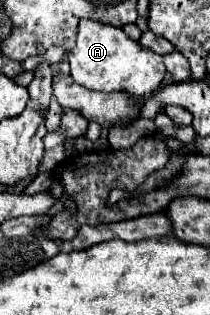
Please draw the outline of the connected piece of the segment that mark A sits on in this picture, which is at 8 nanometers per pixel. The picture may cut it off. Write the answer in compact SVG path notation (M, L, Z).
M91 19L79 21L77 43L67 53L67 57L71 63L71 79L85 89L101 93L125 91L129 97L151 97L153 91L159 91L161 81L167 73L161 55L141 47L121 27Z

